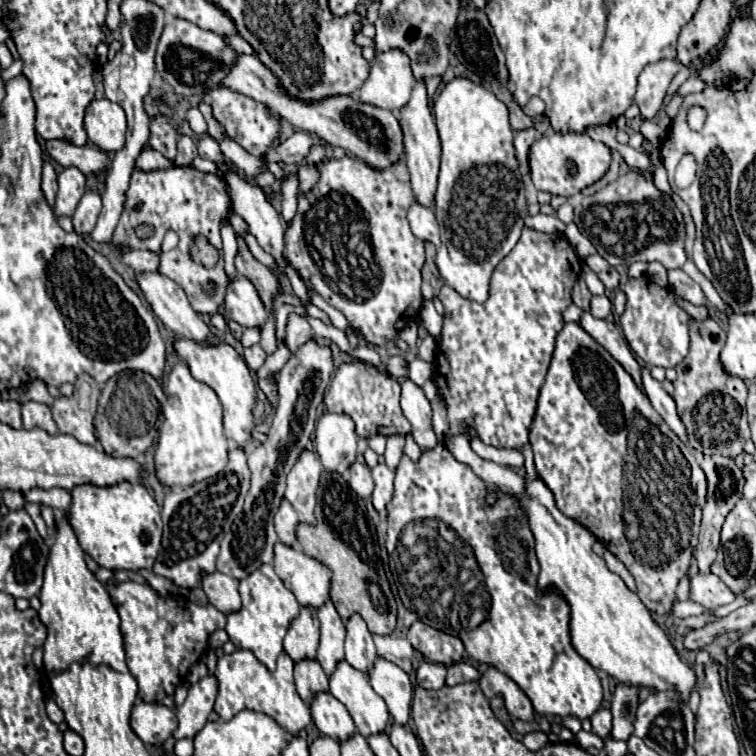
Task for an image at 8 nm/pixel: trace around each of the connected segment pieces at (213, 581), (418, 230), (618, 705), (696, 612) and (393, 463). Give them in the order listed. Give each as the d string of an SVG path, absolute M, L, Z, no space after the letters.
M220 572L206 574L202 588L204 588L210 604L216 606L220 612L232 614L232 612L238 612L242 608L236 578L228 578L226 574L220 574Z
M418 202L412 204L408 210L408 222L412 228L412 234L424 242L432 242L436 248L440 246L440 228L434 216L434 210L420 206Z
M618 684L614 694L612 694L612 738L616 740L628 740L634 734L634 720L636 720L636 710L640 706L640 688L638 686L628 686L628 684Z
M674 600L672 604L672 614L678 616L678 618L688 618L688 616L700 616L700 614L706 614L708 610L700 604L694 604L690 600L686 602L680 602L680 600Z
M402 434L388 436L388 444L386 444L386 452L384 452L386 466L396 470L400 460L402 460L402 454L404 454L404 436Z

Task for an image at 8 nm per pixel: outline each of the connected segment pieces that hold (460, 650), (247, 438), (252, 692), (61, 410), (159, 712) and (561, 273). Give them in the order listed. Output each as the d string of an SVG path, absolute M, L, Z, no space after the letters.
M414 622L408 630L408 642L424 654L426 660L452 666L462 660L464 656L464 644L458 636L444 634L440 630L434 630L426 626L424 622Z
M178 340L174 344L174 350L178 352L178 356L188 362L190 372L196 380L208 384L220 398L222 406L224 406L224 434L228 440L234 440L238 444L238 448L246 450L252 444L252 432L256 426L256 418L254 418L254 408L256 408L256 382L244 362L244 358L228 344L196 344L190 340Z
M236 650L234 654L220 656L216 672L214 672L214 676L220 682L218 698L214 706L216 714L224 722L228 722L232 716L236 716L242 710L262 712L274 718L280 726L284 726L290 734L296 736L300 730L304 730L312 722L312 716L310 716L310 708L302 702L302 698L296 692L292 672L294 672L294 662L284 652L280 654L274 672L268 672L266 666L260 664L250 650Z
M82 374L74 384L74 396L60 396L52 404L52 416L62 434L74 436L82 444L94 446L98 442L94 416L100 388L92 378Z
M136 702L130 718L136 736L148 746L162 746L178 726L176 712L164 704Z
M524 226L518 244L508 254L508 258L504 258L504 262L496 266L496 274L492 274L492 294L488 302L478 304L474 300L466 300L450 286L444 286L440 290L438 298L450 312L450 318L444 320L444 330L438 340L438 370L434 372L434 378L438 378L438 392L446 400L452 434L466 434L462 428L462 420L472 418L478 436L486 444L520 450L528 442L536 398L552 360L556 336L564 326L562 310L572 304L570 292L580 272L582 260L578 260L576 250L564 234L556 232L548 236L544 232L536 232Z

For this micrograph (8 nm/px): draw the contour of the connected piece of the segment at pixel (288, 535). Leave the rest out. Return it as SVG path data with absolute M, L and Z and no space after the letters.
M284 500L276 518L274 518L274 526L276 526L276 534L280 538L282 544L286 546L294 546L296 544L296 528L298 528L300 520L296 510Z

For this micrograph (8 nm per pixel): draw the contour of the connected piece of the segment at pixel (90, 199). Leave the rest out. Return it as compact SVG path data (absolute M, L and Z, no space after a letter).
M88 190L82 200L78 202L78 208L72 216L74 220L74 230L78 234L90 234L96 226L96 220L98 220L98 214L100 214L100 208L102 208L102 198L98 192L92 192Z

